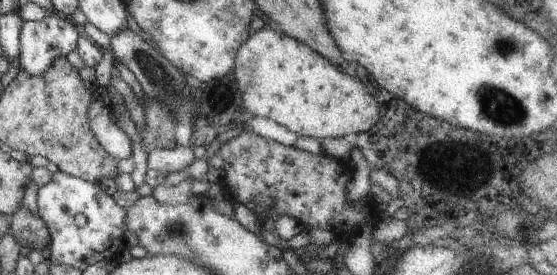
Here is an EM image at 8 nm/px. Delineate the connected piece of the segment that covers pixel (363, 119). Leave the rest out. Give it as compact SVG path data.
M269 26L251 32L238 49L232 70L243 107L254 116L266 116L300 136L320 140L342 138L370 130L378 122L378 102L366 85L348 76L302 41L276 32Z

